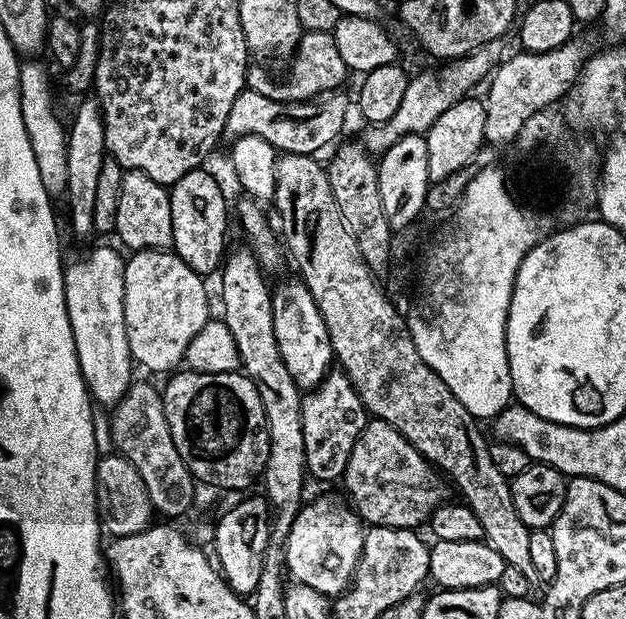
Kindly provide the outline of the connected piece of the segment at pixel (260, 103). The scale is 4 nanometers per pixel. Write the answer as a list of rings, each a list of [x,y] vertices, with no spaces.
[[[246,88],[239,96],[235,96],[235,104],[231,104],[231,112],[225,121],[225,134],[233,138],[254,134],[267,140],[267,144],[271,144],[278,152],[316,155],[316,150],[329,145],[332,147],[342,137],[340,134],[345,126],[345,113],[349,106],[351,110],[351,102],[341,93],[340,89],[324,90],[305,102],[280,102],[259,96],[259,92]]]

